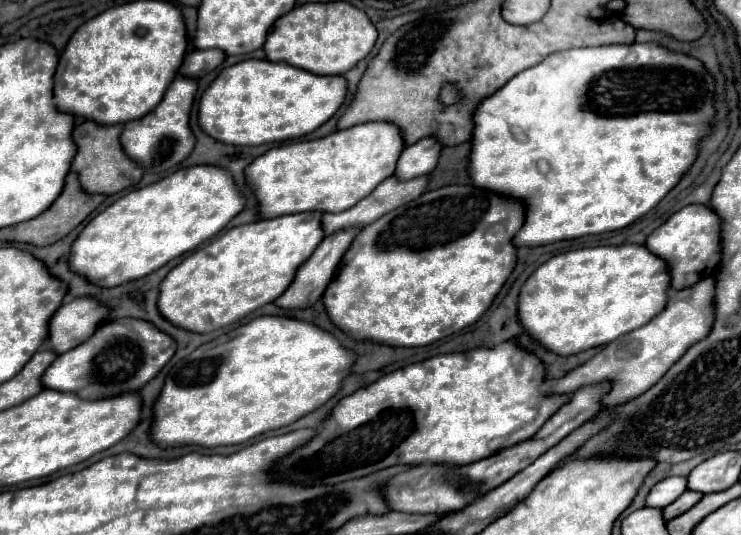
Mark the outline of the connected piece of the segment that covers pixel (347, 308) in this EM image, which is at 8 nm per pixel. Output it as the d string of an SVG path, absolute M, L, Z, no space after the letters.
M446 185L434 191L428 191L424 195L420 195L418 199L386 213L384 217L380 217L378 221L374 221L372 225L366 225L360 235L354 239L354 243L350 245L350 249L346 251L346 257L342 259L334 279L330 281L326 293L324 293L324 305L326 311L330 315L330 319L346 333L350 333L356 339L370 339L370 341L378 341L384 345L392 345L392 347L422 347L422 345L430 345L434 341L440 341L472 323L476 323L486 309L492 305L494 297L498 295L498 291L502 289L502 285L506 283L506 279L510 277L510 273L514 271L516 265L516 247L514 247L514 235L520 231L520 227L526 221L526 209L524 209L524 201L522 199L512 199L488 189L480 189L474 185Z

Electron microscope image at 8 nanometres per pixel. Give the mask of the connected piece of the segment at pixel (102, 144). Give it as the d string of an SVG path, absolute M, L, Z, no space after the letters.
M84 121L80 125L76 125L72 139L78 145L76 157L72 161L72 171L76 171L80 175L80 183L84 187L86 193L118 193L126 187L136 185L142 175L144 175L144 167L138 165L136 161L132 161L122 145L120 145L120 133L122 133L122 123L116 125L100 125L96 121Z

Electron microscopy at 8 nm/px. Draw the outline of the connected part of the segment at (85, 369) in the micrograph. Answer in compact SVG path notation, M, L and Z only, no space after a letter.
M110 319L84 345L62 353L44 373L44 387L80 393L80 397L112 397L124 389L142 389L176 353L178 343L150 321Z

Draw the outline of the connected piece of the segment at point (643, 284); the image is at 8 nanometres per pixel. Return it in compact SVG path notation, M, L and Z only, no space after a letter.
M644 245L584 247L542 263L524 283L518 317L524 329L558 355L600 347L652 321L668 301L670 267Z

